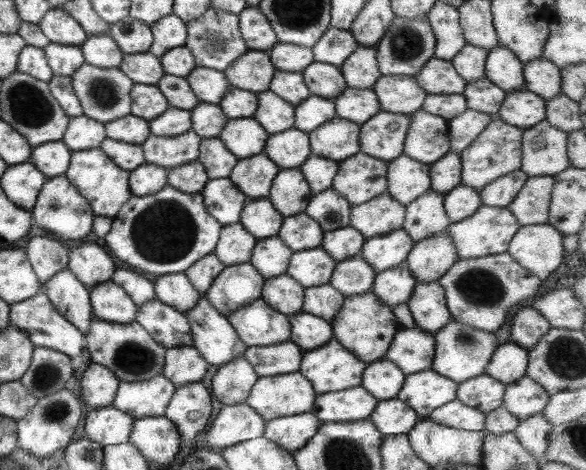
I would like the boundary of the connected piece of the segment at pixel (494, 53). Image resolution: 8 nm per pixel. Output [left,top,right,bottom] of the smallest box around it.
[484,45,525,94]

